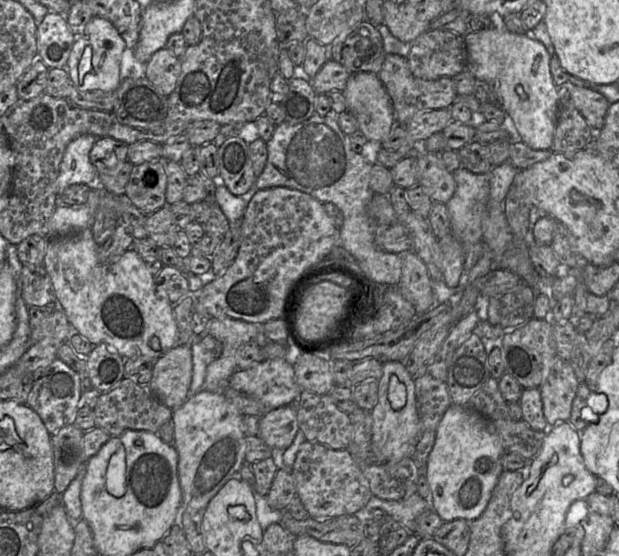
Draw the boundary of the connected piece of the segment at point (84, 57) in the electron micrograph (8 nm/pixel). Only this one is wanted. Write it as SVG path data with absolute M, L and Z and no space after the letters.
M93 16L84 32L76 36L66 69L73 86L81 91L116 91L122 81L120 65L126 45L113 24L105 18Z

